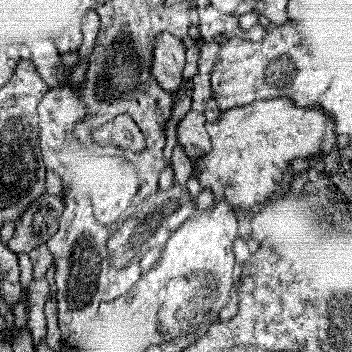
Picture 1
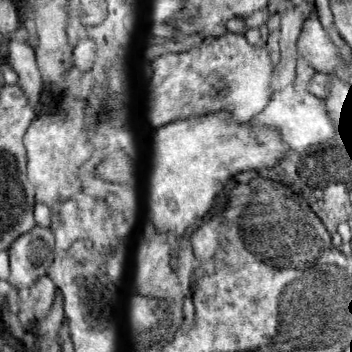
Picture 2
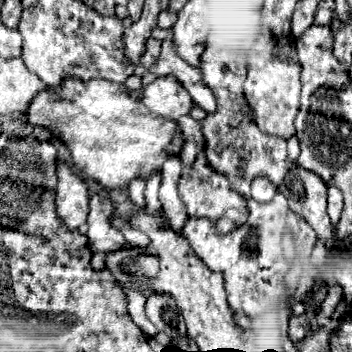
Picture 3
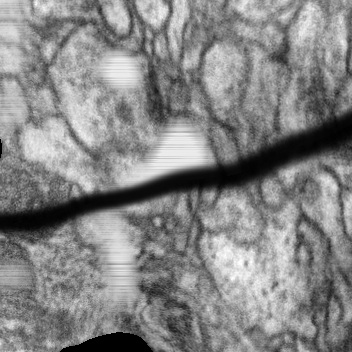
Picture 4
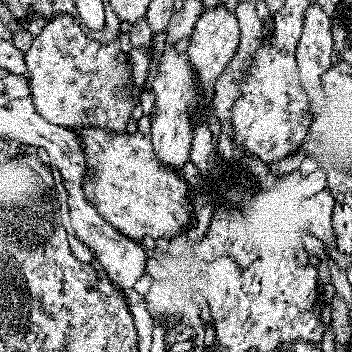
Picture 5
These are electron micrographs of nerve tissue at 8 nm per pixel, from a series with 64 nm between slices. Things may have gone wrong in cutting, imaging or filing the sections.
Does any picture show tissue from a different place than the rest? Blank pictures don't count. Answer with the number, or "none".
none

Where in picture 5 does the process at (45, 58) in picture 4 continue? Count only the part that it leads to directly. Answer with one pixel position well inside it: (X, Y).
(22, 40)

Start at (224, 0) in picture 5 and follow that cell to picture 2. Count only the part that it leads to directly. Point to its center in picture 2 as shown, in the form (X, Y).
(82, 54)

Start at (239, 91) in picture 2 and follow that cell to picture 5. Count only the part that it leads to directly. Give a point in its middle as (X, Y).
(75, 83)

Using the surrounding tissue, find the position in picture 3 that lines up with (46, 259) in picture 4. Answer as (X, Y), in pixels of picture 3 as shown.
(21, 249)

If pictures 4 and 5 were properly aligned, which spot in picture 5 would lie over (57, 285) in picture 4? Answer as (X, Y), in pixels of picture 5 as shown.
(60, 309)

